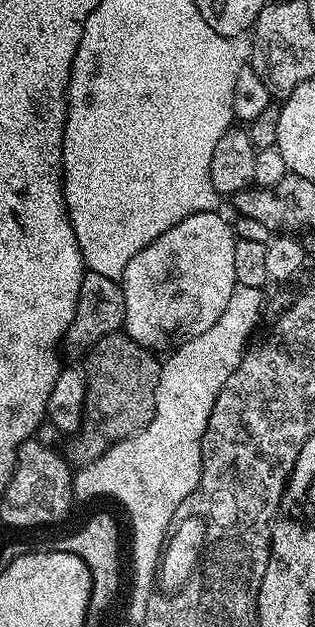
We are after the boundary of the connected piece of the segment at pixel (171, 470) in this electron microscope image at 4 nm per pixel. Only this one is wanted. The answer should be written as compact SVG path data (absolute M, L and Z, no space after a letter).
M236 286L231 301L222 309L222 317L218 317L206 333L175 348L167 356L169 359L161 362L156 412L150 425L116 443L101 459L75 472L72 489L77 500L105 495L108 499L117 499L128 510L132 518L130 531L140 531L140 571L148 571L152 559L162 558L156 547L164 550L178 505L182 505L200 483L202 437L214 401L218 401L222 385L230 381L230 373L244 360L264 294L259 287Z

